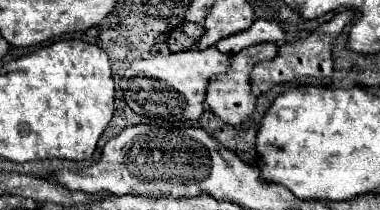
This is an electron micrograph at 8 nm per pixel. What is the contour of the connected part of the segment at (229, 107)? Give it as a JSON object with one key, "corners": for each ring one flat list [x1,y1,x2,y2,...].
{"corners":[[257,43,257,45,251,45,251,47,245,47,243,51,235,53,231,57,231,71,225,73,225,75,217,75,211,79,209,83,209,89,207,89,207,105,209,109,225,123,229,125,241,125,253,111,255,111,255,103,257,103,257,97,253,95,251,91,251,83,249,83,249,73,251,69,263,61,263,59,273,59,277,55,279,47,275,43]]}

